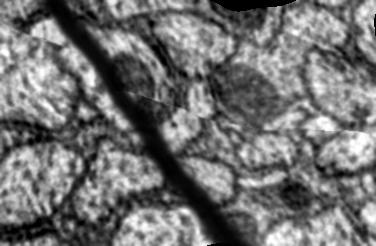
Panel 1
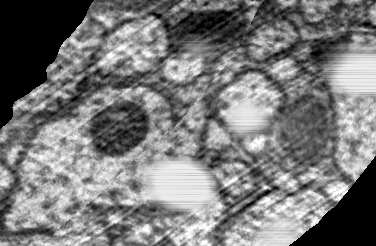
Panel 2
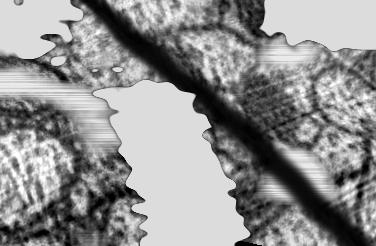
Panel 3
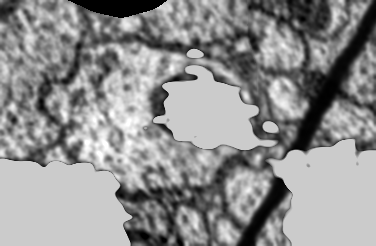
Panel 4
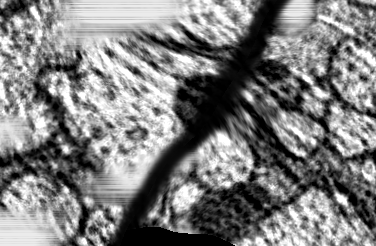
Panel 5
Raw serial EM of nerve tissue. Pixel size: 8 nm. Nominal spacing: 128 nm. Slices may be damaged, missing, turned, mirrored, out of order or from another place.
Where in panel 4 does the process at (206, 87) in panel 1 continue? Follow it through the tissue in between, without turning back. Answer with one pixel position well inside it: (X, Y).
(287, 102)

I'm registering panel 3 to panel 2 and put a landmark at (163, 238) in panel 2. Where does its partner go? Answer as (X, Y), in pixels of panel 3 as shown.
(76, 145)

